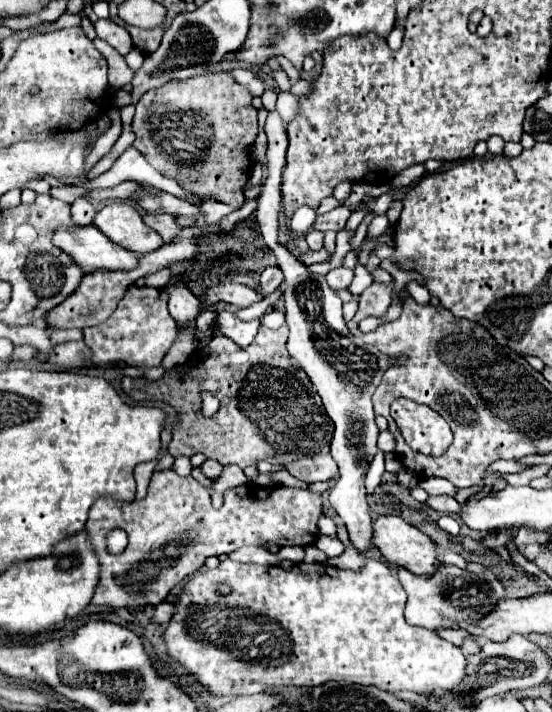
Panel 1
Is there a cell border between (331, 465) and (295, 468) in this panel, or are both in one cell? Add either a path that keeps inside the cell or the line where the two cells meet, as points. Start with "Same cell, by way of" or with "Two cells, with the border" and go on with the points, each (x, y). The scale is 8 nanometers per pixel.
Same cell, by way of (305, 476)

